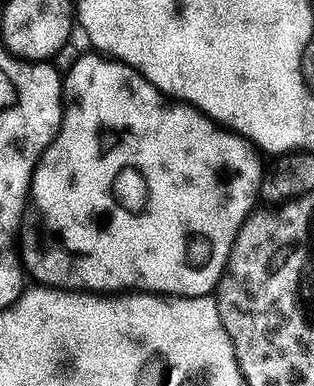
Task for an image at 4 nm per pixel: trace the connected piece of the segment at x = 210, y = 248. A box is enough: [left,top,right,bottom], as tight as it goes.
[18,54,266,298]

